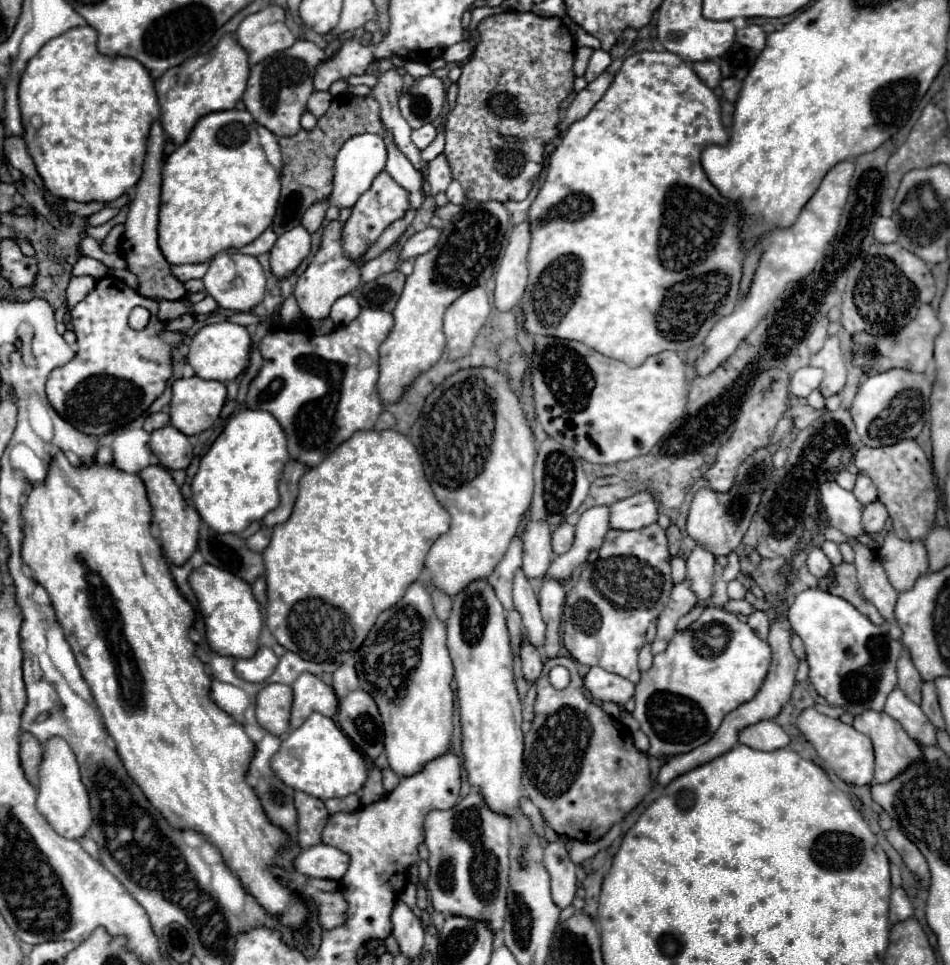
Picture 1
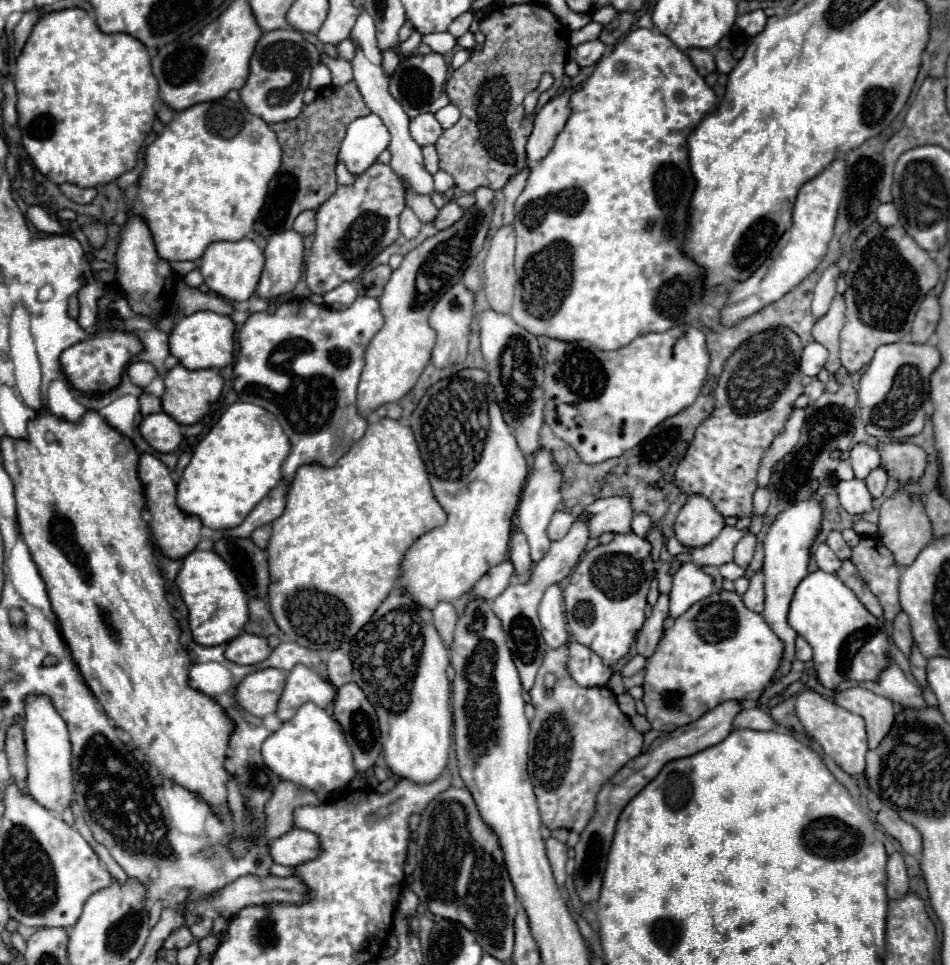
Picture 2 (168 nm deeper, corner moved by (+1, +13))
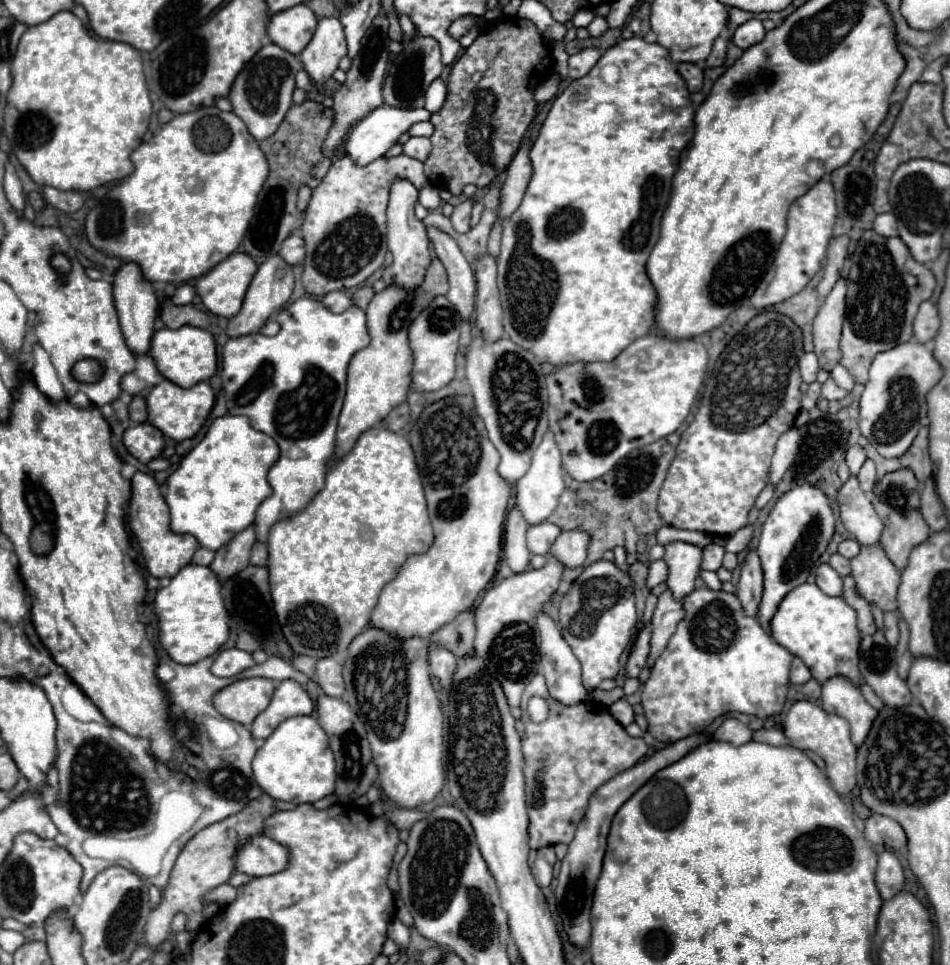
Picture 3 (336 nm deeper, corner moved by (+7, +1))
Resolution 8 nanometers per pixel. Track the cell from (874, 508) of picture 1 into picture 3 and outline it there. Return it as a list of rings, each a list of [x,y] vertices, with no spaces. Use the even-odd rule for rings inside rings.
[[[866,460],[858,472],[858,482],[860,482],[860,488],[864,492],[872,492],[874,488],[874,482],[876,482],[876,468],[874,468],[874,462],[872,460]]]

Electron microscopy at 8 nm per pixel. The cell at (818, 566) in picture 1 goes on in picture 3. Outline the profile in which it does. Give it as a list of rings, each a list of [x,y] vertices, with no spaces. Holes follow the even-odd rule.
[[[820,564],[816,570],[816,584],[828,596],[842,596],[842,578],[830,568],[830,564]]]

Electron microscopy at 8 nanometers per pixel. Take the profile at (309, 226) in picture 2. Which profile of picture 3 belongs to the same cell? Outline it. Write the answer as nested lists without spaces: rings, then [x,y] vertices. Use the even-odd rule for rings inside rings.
[[[300,234],[288,236],[288,238],[284,240],[278,256],[280,256],[286,264],[290,264],[290,266],[300,264],[300,262],[304,260],[304,240],[302,240],[302,236],[300,236]]]

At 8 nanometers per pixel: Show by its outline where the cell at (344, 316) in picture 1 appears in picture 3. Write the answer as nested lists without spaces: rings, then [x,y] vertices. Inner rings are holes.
[[[336,290],[336,292],[328,292],[326,296],[322,296],[322,304],[332,312],[344,312],[346,308],[352,306],[352,298],[346,292]]]

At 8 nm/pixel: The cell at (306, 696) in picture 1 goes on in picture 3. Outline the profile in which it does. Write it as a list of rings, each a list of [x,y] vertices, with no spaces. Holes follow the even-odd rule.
[[[284,680],[276,686],[274,696],[268,704],[268,708],[256,716],[256,720],[250,726],[250,732],[256,740],[264,740],[274,732],[274,728],[290,718],[290,716],[300,716],[300,714],[312,714],[314,702],[310,700],[308,692],[294,680]]]

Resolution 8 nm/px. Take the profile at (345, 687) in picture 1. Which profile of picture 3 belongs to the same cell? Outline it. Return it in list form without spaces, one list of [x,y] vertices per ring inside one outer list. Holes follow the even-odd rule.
[[[320,658],[316,662],[316,676],[320,688],[332,696],[340,698],[344,694],[344,678],[342,678],[342,664],[336,662],[334,658]]]

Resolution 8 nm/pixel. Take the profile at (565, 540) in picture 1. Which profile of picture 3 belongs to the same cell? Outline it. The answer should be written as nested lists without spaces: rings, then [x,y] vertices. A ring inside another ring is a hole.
[[[540,522],[536,526],[530,526],[526,532],[526,542],[528,542],[528,550],[532,554],[542,554],[546,556],[550,550],[550,544],[554,544],[554,540],[558,538],[562,530],[550,522]]]

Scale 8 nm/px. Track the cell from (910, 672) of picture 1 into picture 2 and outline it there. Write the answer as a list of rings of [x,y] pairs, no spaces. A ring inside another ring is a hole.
[[[900,612],[900,616],[896,616],[896,620],[894,620],[892,640],[898,646],[898,650],[902,650],[902,654],[908,658],[912,652],[912,634],[910,634],[908,616],[904,612]]]

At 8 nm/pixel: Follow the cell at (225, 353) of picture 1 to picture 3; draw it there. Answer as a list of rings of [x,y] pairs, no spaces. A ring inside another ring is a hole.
[[[182,326],[178,330],[172,328],[156,330],[150,342],[150,356],[154,358],[158,372],[166,380],[178,384],[180,388],[190,388],[202,380],[212,378],[218,368],[214,336],[208,330],[194,328],[194,326]]]

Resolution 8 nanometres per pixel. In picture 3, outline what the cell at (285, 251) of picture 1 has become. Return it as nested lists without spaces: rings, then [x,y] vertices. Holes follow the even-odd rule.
[[[270,256],[264,264],[258,266],[258,272],[256,276],[252,278],[250,286],[248,286],[248,292],[244,296],[244,304],[242,304],[242,310],[230,318],[228,322],[228,328],[226,328],[226,334],[230,338],[240,338],[240,336],[248,336],[248,334],[256,334],[260,332],[260,328],[266,324],[266,320],[270,316],[274,316],[290,298],[292,294],[292,288],[294,288],[294,274],[292,274],[292,268],[278,256]]]

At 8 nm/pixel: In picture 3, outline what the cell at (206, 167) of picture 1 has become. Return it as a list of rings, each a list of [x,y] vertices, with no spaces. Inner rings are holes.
[[[208,106],[178,114],[148,142],[142,142],[132,152],[132,160],[136,170],[110,188],[86,216],[86,236],[96,250],[122,262],[138,264],[148,282],[180,284],[200,278],[238,248],[254,214],[268,168],[258,142],[246,132],[246,124],[234,112]]]

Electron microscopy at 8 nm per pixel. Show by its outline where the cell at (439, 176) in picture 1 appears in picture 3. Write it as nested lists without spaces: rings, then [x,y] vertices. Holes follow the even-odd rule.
[[[348,154],[334,160],[324,180],[314,188],[302,224],[306,242],[302,284],[312,296],[324,296],[332,290],[348,290],[360,286],[372,272],[384,264],[386,248],[386,206],[388,190],[394,180],[408,180],[416,188],[430,182],[424,176],[420,160],[406,154],[394,158],[378,158],[366,166],[358,166]]]

